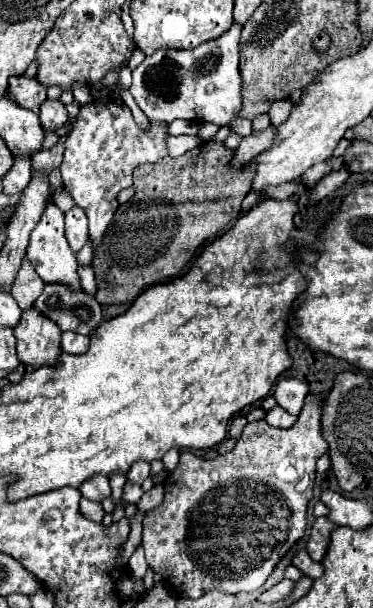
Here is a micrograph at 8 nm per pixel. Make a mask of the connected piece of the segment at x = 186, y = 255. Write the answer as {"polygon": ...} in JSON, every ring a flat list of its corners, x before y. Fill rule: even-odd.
{"polygon":[[204,142,202,148,188,152,186,156,182,156,182,160,166,156,152,166,144,164,136,168,136,174,134,174,136,194,130,202,118,208,118,212,114,214,114,222,108,228,104,242,100,244,98,256,92,260,92,268,98,282,96,298,102,306,132,302,146,288,180,276,184,266,198,254,202,244,214,240,226,226,230,226,230,222,240,218,240,204,250,192,254,166,242,166,242,168,230,170,228,168,230,156,232,156,232,150,228,150,224,144],[200,184,202,184,202,198,182,198,182,196,188,196,188,192,194,192,194,188]]}

